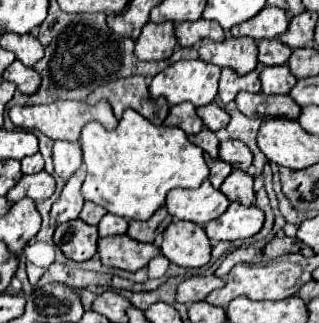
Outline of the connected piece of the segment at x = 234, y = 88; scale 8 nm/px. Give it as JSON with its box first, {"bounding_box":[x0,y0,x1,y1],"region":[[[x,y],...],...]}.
{"bounding_box":[219,67,261,105],"region":[[[259,67],[247,75],[237,75],[231,69],[223,69],[221,79],[219,79],[219,97],[223,105],[231,103],[239,91],[249,91],[249,93],[259,93],[261,83],[259,83]]]}

